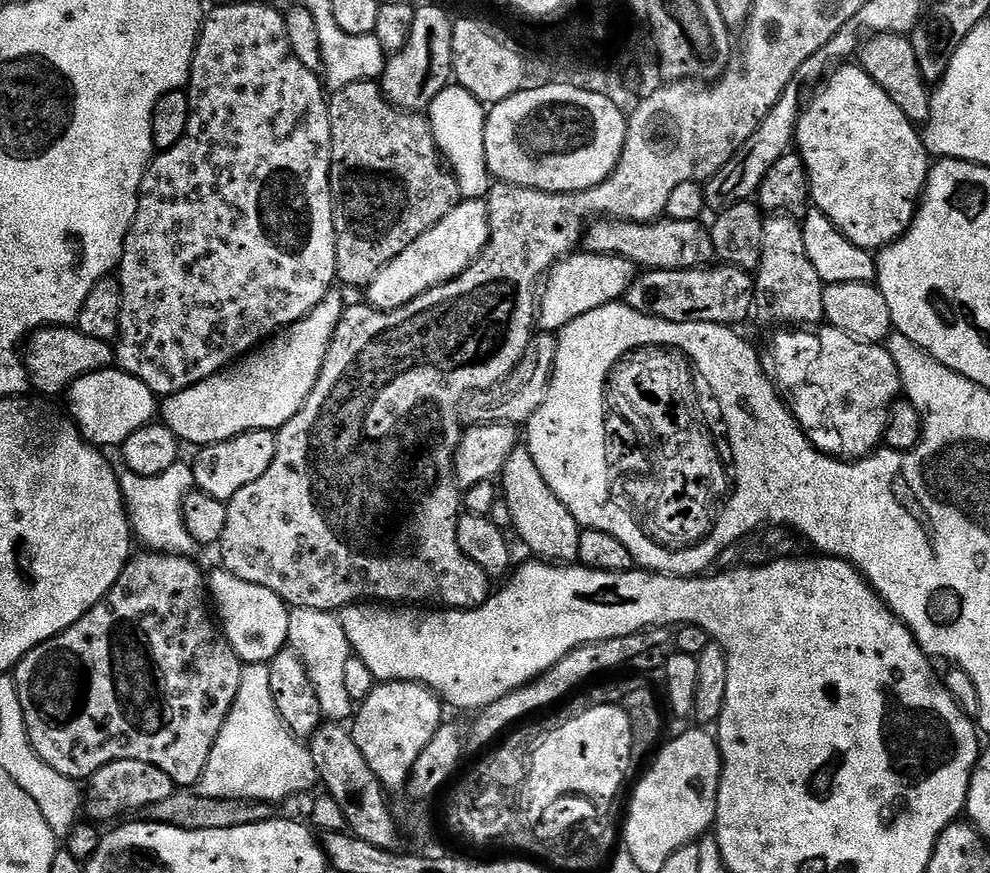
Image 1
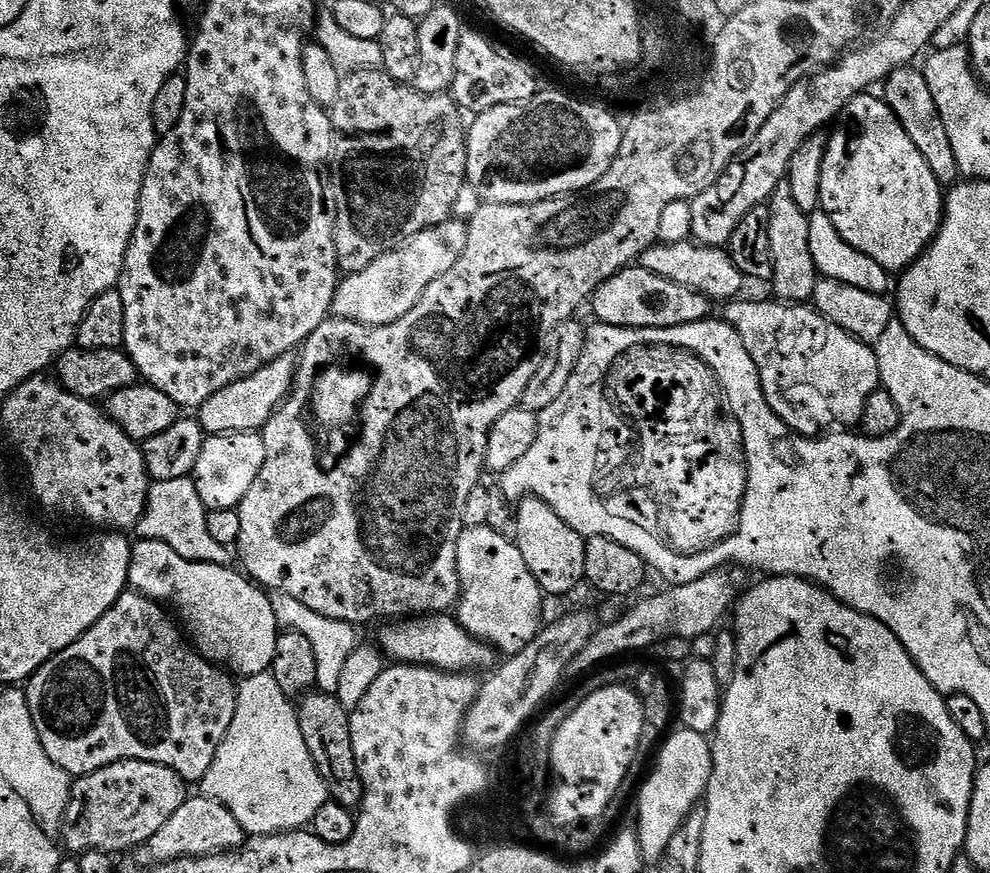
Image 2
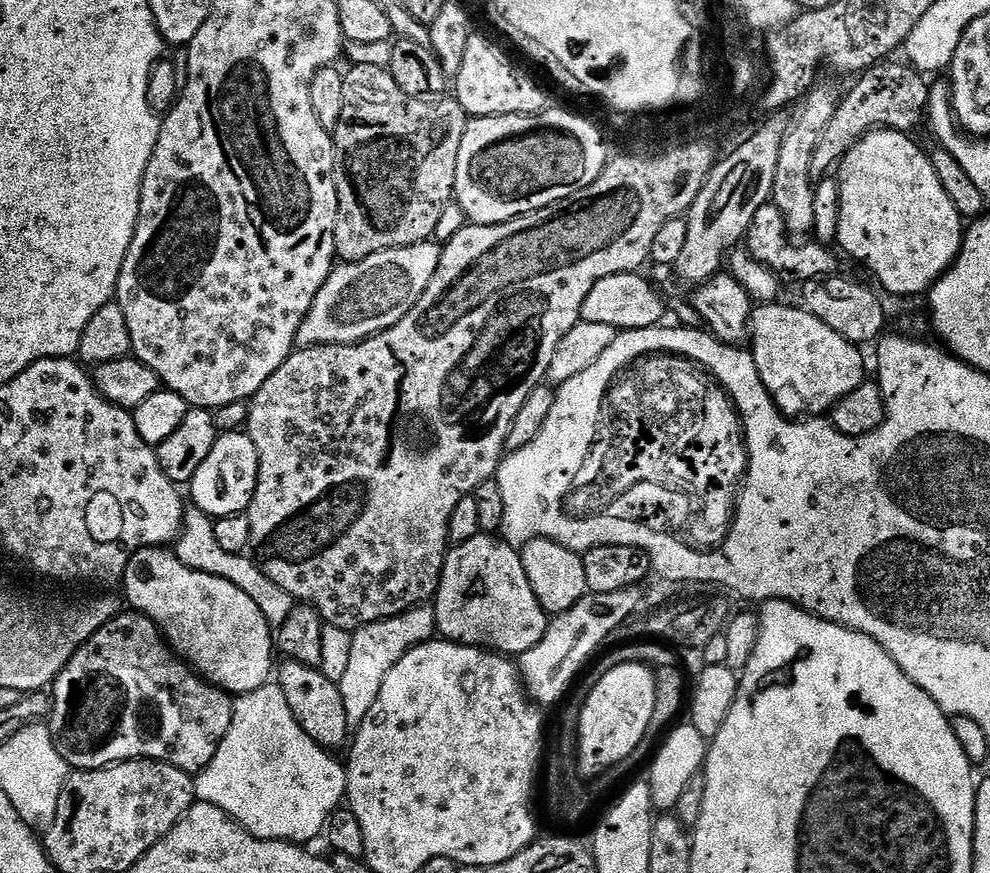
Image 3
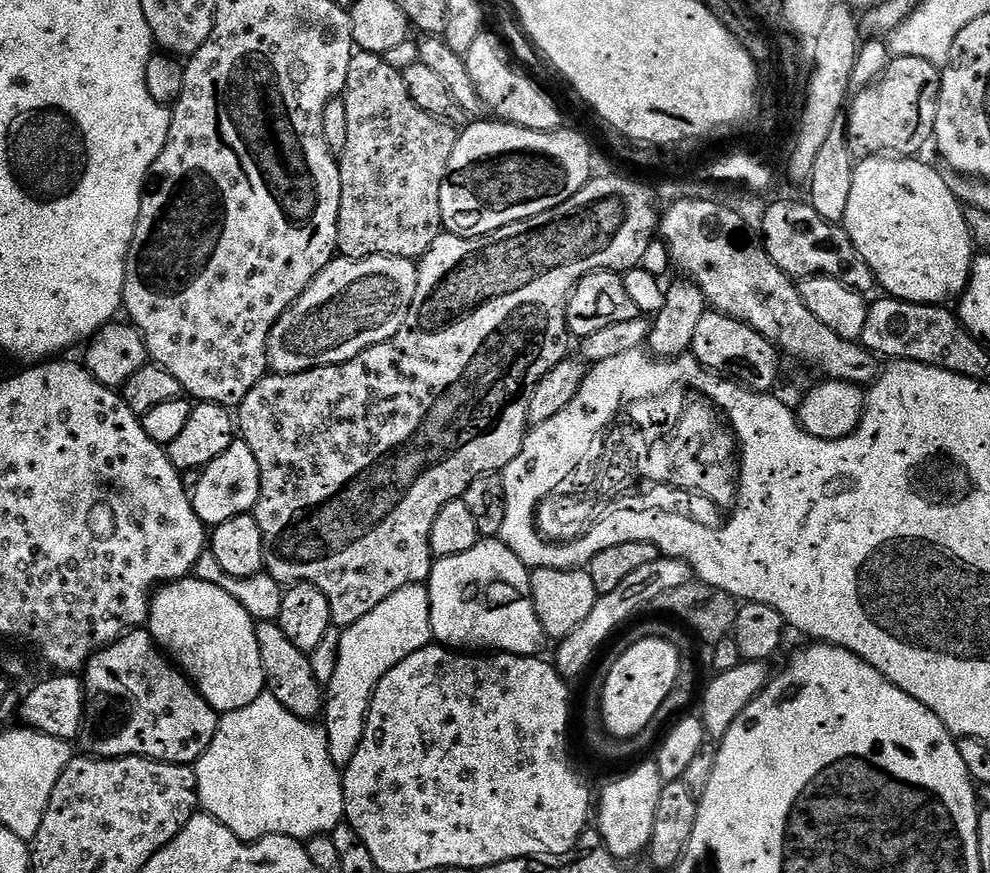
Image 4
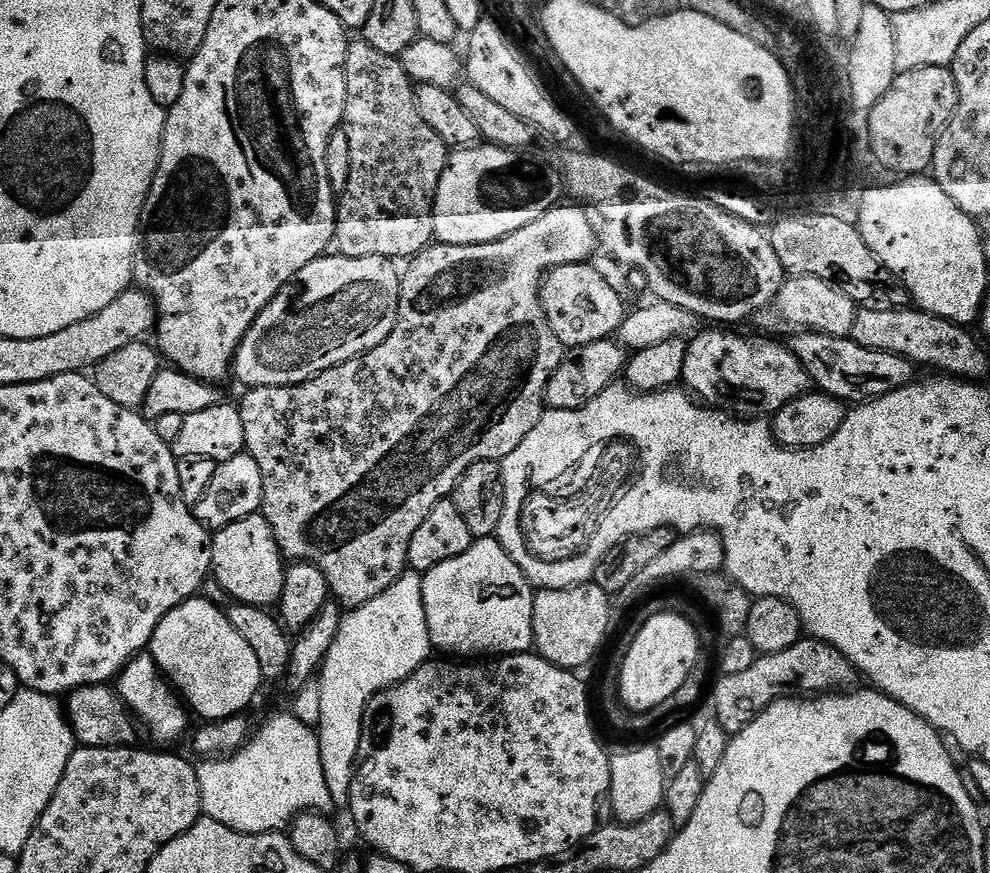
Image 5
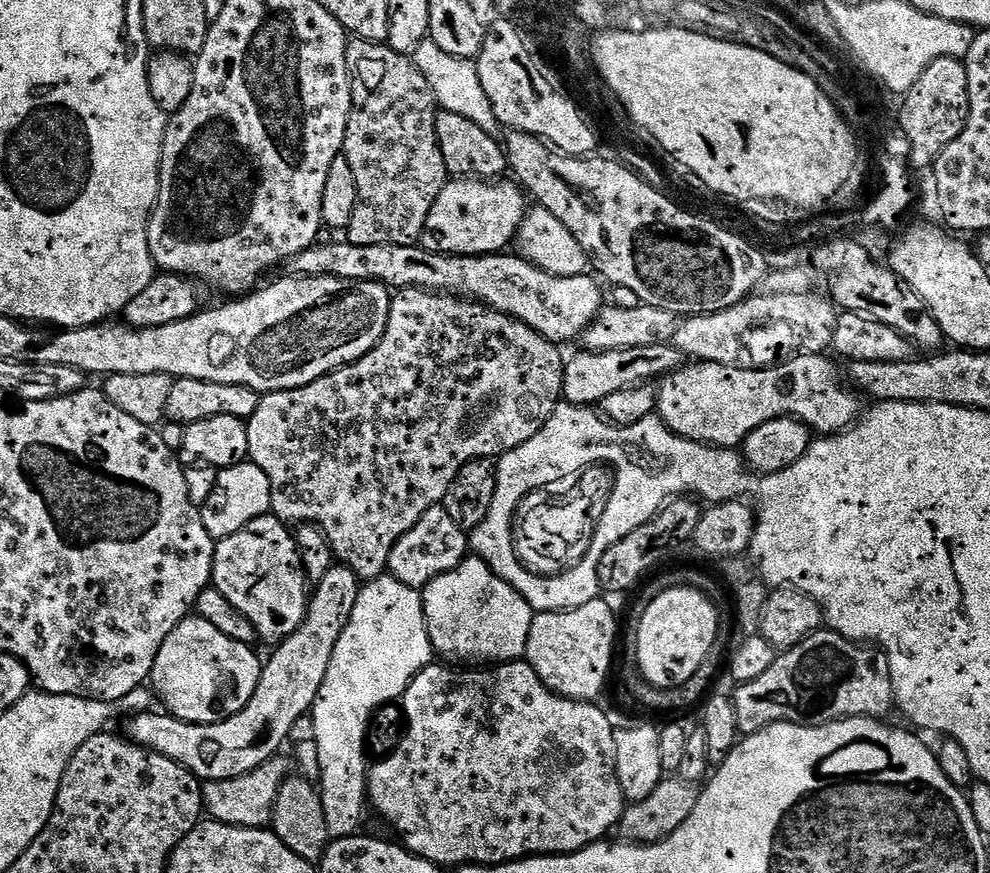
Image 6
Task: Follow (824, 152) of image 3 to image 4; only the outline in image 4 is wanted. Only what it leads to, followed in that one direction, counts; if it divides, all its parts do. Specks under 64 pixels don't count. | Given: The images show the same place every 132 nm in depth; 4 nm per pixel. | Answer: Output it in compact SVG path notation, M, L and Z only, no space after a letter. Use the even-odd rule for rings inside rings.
M896 56L889 59L888 68L879 80L851 97L846 131L848 145L857 161L885 154L916 158L927 144L929 147L936 135L934 122L938 118L940 73L941 69L926 62L926 58Z

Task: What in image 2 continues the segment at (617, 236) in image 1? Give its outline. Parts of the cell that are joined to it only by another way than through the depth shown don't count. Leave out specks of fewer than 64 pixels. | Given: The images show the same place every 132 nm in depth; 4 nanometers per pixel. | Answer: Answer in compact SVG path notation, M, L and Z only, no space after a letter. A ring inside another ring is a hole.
M693 239L673 244L652 244L641 254L638 264L639 267L650 270L650 274L658 274L658 278L678 282L678 286L686 286L713 302L735 301L743 293L740 291L743 290L744 284L746 285L742 270L734 266L732 255L727 250L697 244Z

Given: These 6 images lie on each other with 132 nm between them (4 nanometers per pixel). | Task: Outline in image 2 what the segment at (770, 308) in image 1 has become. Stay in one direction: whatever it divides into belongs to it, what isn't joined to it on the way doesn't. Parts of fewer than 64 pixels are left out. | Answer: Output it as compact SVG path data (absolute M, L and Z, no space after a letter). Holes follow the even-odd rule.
M787 183L777 186L766 207L770 214L770 254L772 255L770 287L776 291L775 299L780 302L811 301L818 273L814 266L814 258L810 254L808 216L802 210L798 210L798 202L794 202L794 194L790 194Z

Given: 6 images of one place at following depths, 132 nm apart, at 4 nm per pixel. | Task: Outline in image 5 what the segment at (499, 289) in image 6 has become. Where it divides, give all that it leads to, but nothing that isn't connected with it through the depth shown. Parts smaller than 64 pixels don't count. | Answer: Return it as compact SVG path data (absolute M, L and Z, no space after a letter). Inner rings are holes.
M590 262L550 270L540 285L540 301L550 322L550 330L558 334L558 342L562 342L565 349L615 337L626 315L625 297L615 293Z

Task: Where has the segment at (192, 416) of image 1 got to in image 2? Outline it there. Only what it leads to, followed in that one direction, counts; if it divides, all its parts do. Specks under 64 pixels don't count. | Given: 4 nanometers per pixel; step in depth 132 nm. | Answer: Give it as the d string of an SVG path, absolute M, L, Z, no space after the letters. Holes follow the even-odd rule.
M295 355L279 356L274 358L274 362L262 366L262 370L226 386L226 390L218 390L218 394L214 394L198 410L198 419L205 433L255 432L263 429L266 421L288 399L296 378L297 363Z

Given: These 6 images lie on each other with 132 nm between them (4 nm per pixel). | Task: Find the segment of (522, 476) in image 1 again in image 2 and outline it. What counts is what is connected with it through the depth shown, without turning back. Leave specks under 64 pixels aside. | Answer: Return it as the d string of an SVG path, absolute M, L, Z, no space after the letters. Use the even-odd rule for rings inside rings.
M530 495L519 501L514 508L514 539L530 574L538 582L545 597L564 596L575 590L584 580L586 566L585 537L578 534L542 498Z

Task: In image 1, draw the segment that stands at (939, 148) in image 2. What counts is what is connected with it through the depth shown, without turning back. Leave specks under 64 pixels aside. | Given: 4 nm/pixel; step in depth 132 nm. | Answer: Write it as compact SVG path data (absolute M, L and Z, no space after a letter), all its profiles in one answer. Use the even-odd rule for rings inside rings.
M878 32L869 35L858 49L858 64L866 74L870 74L870 78L874 78L874 82L878 82L878 86L882 86L882 90L886 90L886 94L890 94L894 106L898 106L898 110L902 110L906 118L910 118L917 126L927 125L932 92L928 81L922 78L922 70L918 70L918 54L914 54L914 46L907 35L899 32Z

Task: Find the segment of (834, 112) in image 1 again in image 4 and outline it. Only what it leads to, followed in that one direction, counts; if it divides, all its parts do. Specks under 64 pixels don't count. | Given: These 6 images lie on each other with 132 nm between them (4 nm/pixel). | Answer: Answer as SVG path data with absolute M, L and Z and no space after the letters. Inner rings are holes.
M891 154L859 161L852 169L854 182L850 186L850 202L846 206L842 227L848 233L854 250L858 250L876 275L877 285L881 289L884 287L891 299L944 306L964 294L972 273L974 245L966 226L964 208L950 186L946 186L943 171L922 161Z

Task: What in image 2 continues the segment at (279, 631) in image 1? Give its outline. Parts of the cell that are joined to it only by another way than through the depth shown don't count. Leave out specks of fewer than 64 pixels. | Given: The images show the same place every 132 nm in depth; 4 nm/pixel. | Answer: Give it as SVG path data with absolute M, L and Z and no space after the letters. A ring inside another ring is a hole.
M137 539L132 544L128 583L161 606L173 604L196 651L210 663L240 678L271 669L278 635L272 601L243 571L235 572L228 564L187 560L174 554L166 542Z

